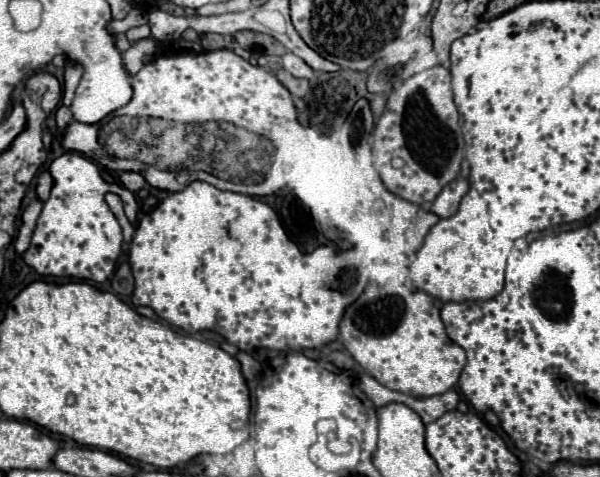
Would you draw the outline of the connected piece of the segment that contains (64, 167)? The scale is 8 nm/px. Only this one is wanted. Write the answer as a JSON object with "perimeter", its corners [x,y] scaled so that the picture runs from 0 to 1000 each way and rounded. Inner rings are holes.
{"perimeter":[[[105,321],[95,329],[82,363],[88,392],[82,417],[72,426],[68,451],[52,493],[52,514],[38,530],[38,543],[65,577],[125,581],[155,593],[172,593],[185,581],[195,539],[202,535],[205,488],[202,472],[175,426],[175,405],[195,405],[208,426],[208,451],[218,468],[228,465],[232,428],[225,409],[198,384],[178,384],[165,350],[142,325]]]}

